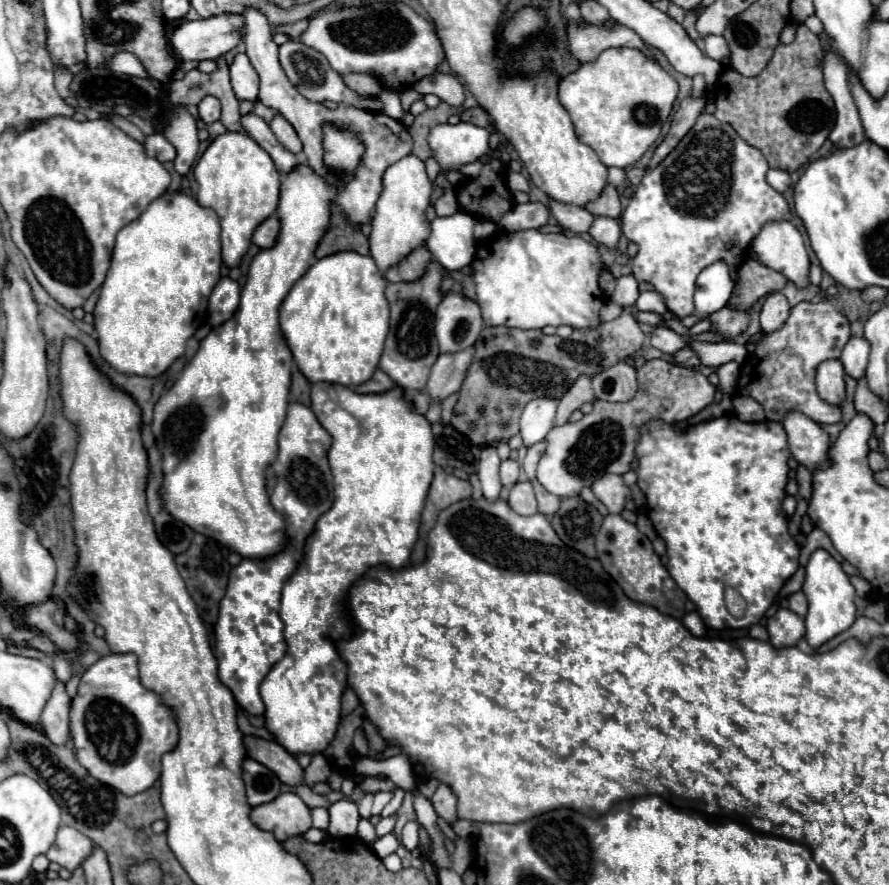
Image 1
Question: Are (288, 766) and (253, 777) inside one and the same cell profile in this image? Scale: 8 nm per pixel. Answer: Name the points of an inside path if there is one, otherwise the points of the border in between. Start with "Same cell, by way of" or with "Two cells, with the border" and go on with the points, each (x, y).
Two cells, with the border (247, 756), (252, 757), (258, 763), (262, 763), (264, 767), (273, 771), (278, 776), (278, 779), (280, 779), (281, 784)

